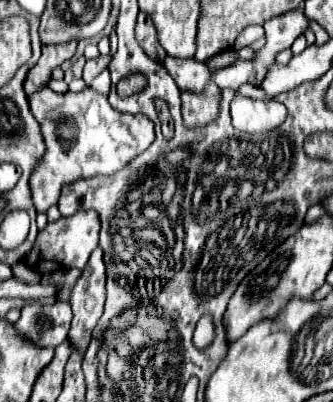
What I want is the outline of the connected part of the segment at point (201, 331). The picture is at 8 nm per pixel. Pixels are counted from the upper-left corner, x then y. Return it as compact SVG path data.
M204 315L198 323L196 323L196 331L194 331L194 337L192 337L192 343L196 349L206 349L212 345L216 337L216 327L214 327L214 321L210 315Z

